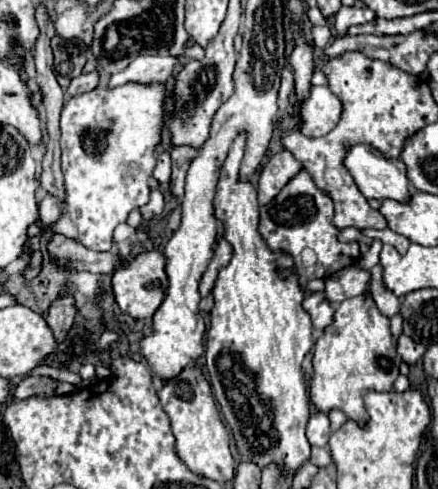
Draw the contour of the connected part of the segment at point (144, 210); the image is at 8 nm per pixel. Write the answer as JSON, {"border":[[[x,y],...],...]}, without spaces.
{"border":[[[153,190],[149,204],[141,206],[141,214],[145,220],[149,220],[149,216],[159,216],[161,212],[163,212],[163,196],[159,190]]]}

